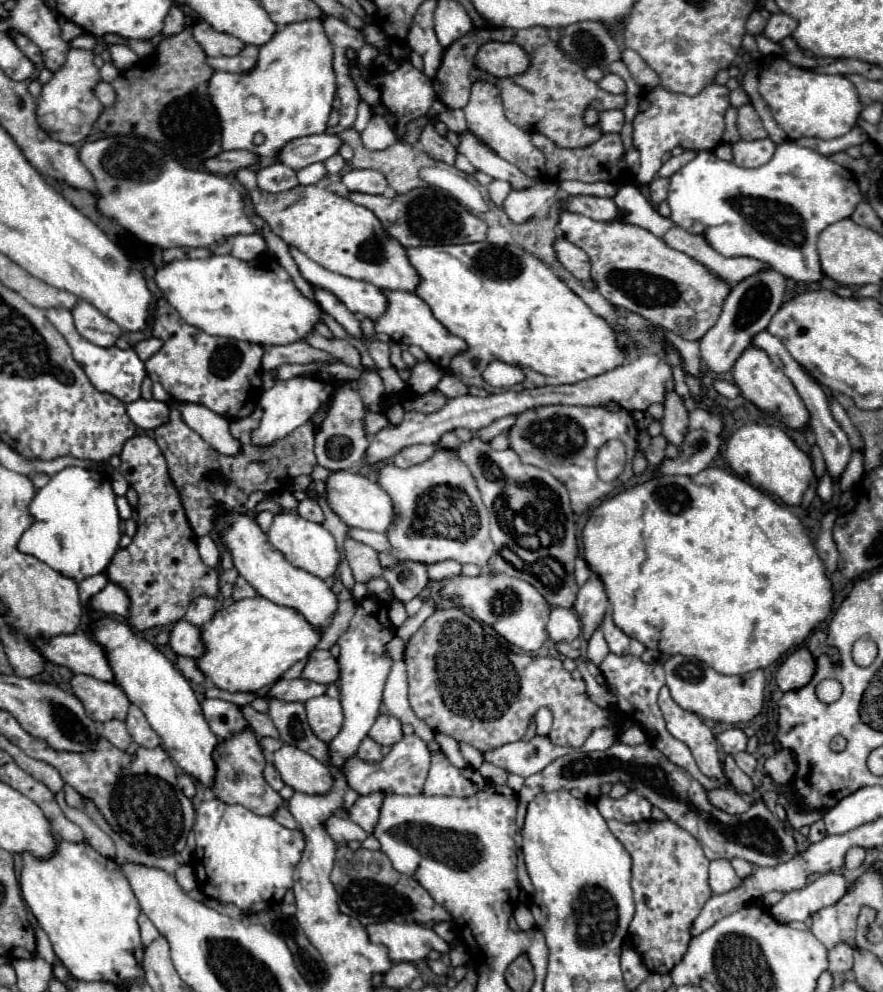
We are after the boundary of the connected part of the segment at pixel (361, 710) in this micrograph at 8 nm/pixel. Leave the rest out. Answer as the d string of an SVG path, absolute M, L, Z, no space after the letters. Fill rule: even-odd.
M365 598L359 602L357 612L349 624L349 630L339 638L341 654L339 654L339 668L341 668L341 704L345 722L337 738L329 742L331 750L331 766L339 768L349 756L357 754L361 740L367 736L369 728L373 726L379 706L381 706L381 692L385 686L385 676L389 674L389 660L385 660L385 640L393 636L393 624L387 616L387 604Z

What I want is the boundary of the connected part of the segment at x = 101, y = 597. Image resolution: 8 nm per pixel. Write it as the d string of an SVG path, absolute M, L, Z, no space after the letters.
M107 582L101 592L97 592L95 596L89 598L85 608L95 610L95 612L103 612L103 614L117 614L117 616L127 618L129 616L129 596L119 584Z

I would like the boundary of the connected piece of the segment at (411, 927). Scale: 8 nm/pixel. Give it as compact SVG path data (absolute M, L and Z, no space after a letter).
M379 922L367 926L367 932L373 942L385 944L389 948L389 958L393 962L415 962L415 960L426 959L428 954L435 950L442 954L449 952L449 944L437 936L431 928L423 928L421 924L397 924L397 922Z

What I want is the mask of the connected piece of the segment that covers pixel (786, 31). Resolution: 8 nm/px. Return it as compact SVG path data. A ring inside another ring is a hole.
M777 12L777 14L773 14L773 16L769 18L763 34L765 34L769 40L773 40L773 42L781 42L783 38L791 36L795 28L797 28L797 20L795 20L795 18L787 16L787 14L783 14L783 12Z

